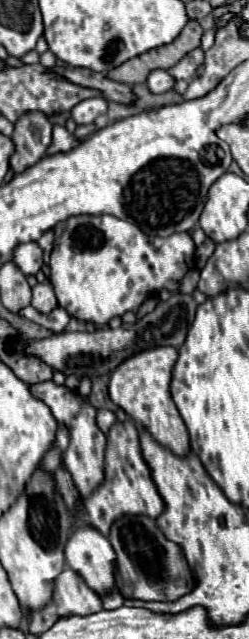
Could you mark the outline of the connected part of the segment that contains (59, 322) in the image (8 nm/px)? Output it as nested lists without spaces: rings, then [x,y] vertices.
[[[27,306],[27,308],[23,308],[23,310],[19,310],[19,316],[25,316],[25,318],[29,318],[29,320],[35,320],[35,322],[39,322],[41,326],[45,326],[45,328],[49,328],[51,332],[63,332],[65,330],[65,326],[69,324],[69,314],[63,310],[63,308],[55,308],[55,310],[51,310],[49,314],[41,314],[41,312],[37,312],[33,306]]]

